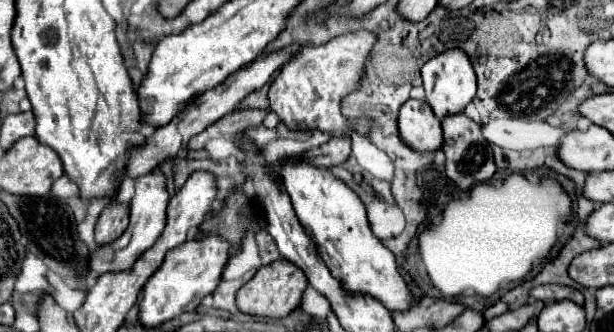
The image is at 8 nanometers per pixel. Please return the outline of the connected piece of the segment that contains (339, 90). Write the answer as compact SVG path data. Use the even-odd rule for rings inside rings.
M359 30L351 34L341 34L321 46L305 46L289 64L281 68L277 78L269 88L271 110L289 128L299 128L299 122L307 124L307 130L321 130L327 134L357 130L365 134L369 124L365 120L345 120L341 114L341 100L359 88L359 78L365 72L369 52L377 36L369 30Z

